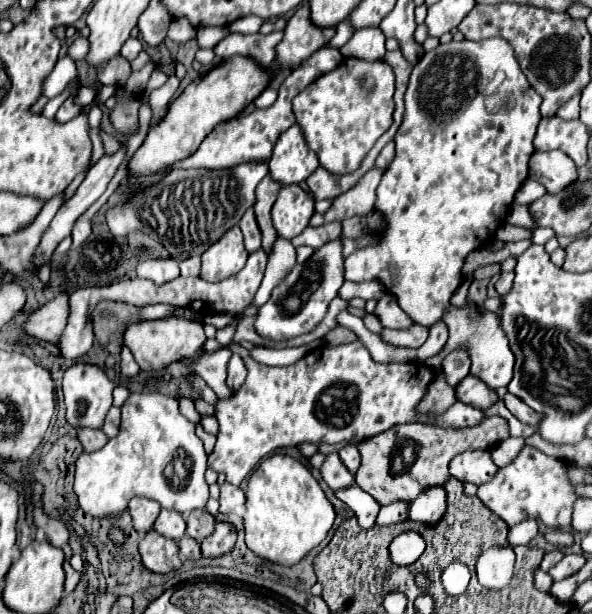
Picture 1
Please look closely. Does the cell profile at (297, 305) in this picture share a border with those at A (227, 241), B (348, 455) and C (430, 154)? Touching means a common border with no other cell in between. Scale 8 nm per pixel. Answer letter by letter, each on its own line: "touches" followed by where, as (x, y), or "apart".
A: apart
B: apart
C: touches (343, 267)

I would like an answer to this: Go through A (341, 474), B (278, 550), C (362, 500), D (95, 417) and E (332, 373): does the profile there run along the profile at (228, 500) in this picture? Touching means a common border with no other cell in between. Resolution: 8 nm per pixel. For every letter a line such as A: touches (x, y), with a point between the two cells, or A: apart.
A: apart
B: touches (245, 498)
C: apart
D: apart
E: touches (232, 483)

